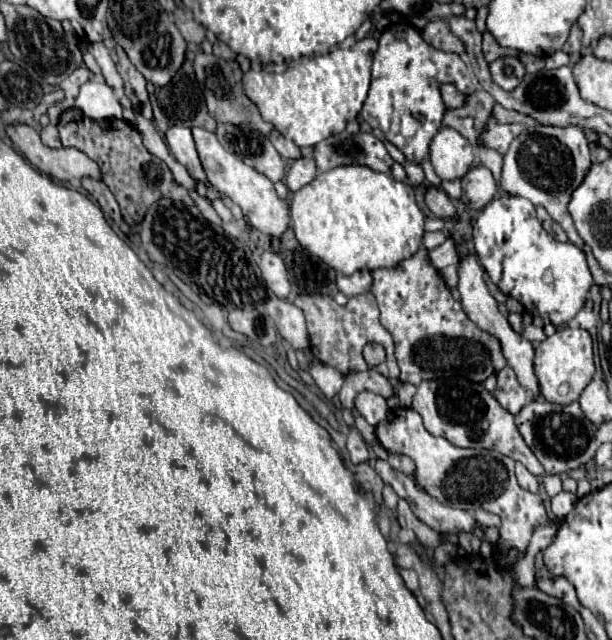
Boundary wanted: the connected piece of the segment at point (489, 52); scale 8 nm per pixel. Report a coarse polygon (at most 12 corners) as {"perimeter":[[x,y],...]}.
{"perimeter":[[483,32],[483,56],[493,62],[501,56],[515,54],[501,48],[489,32]]}

